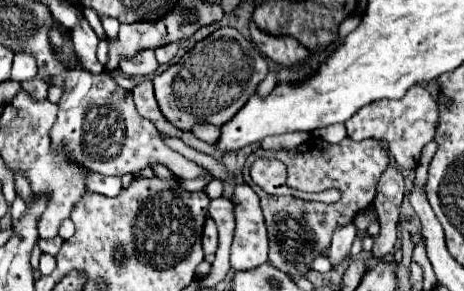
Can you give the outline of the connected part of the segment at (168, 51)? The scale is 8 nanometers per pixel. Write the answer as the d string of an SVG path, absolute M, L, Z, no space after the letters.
M171 42L171 44L165 44L163 48L159 48L159 50L155 50L155 56L157 56L157 62L161 64L161 66L165 66L165 64L169 64L171 60L173 60L173 56L177 54L177 44L175 42Z

